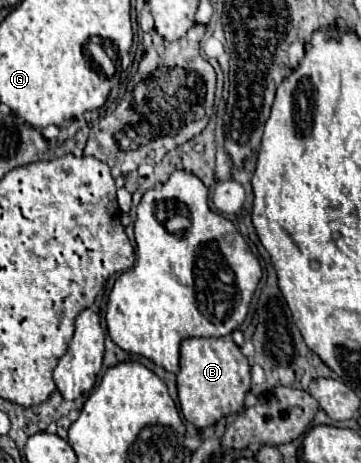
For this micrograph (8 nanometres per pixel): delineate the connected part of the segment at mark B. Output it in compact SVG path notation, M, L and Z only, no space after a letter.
M231 336L223 338L187 338L181 342L181 370L177 374L177 390L181 412L187 422L197 428L213 426L219 418L241 414L245 394L251 388L251 370L241 348Z

